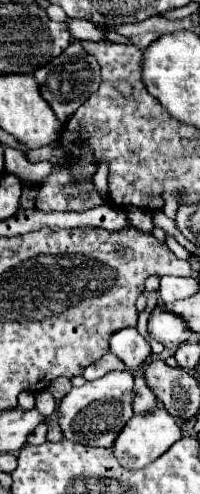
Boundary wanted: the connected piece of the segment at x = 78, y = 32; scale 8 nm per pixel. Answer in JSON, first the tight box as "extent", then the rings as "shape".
{"extent":[68,19,106,39],"shape":[[[68,19],[68,29],[72,39],[106,39],[90,21],[82,21],[82,19]]]}

